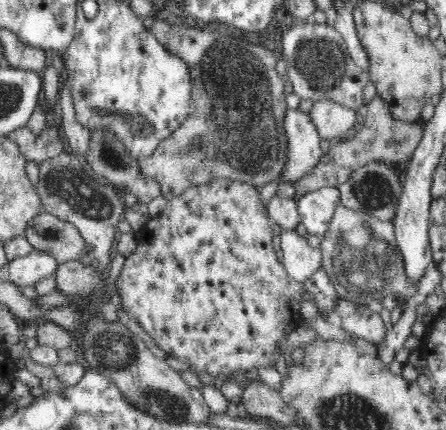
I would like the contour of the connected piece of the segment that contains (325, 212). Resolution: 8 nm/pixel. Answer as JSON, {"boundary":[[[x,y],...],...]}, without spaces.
{"boundary":[[[332,185],[323,186],[305,193],[295,200],[298,206],[300,220],[307,232],[323,237],[330,227],[333,212],[340,202],[340,189]]]}

